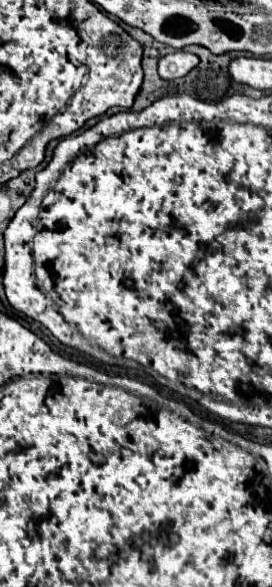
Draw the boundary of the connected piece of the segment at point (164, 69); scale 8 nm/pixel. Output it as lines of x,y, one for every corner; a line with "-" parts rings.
177,50
173,54
159,58
159,76
163,80
173,80
185,76
191,68
199,64
199,58
187,50

